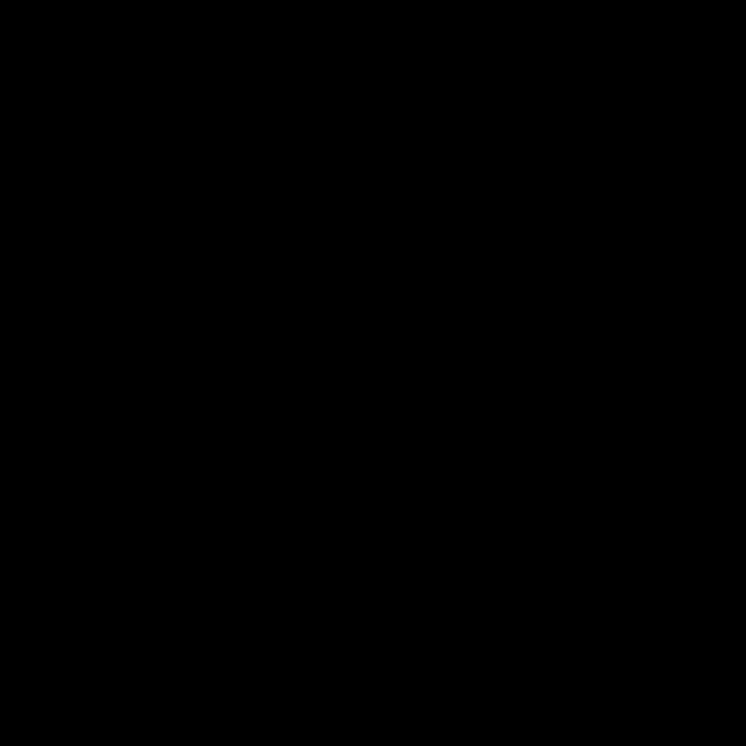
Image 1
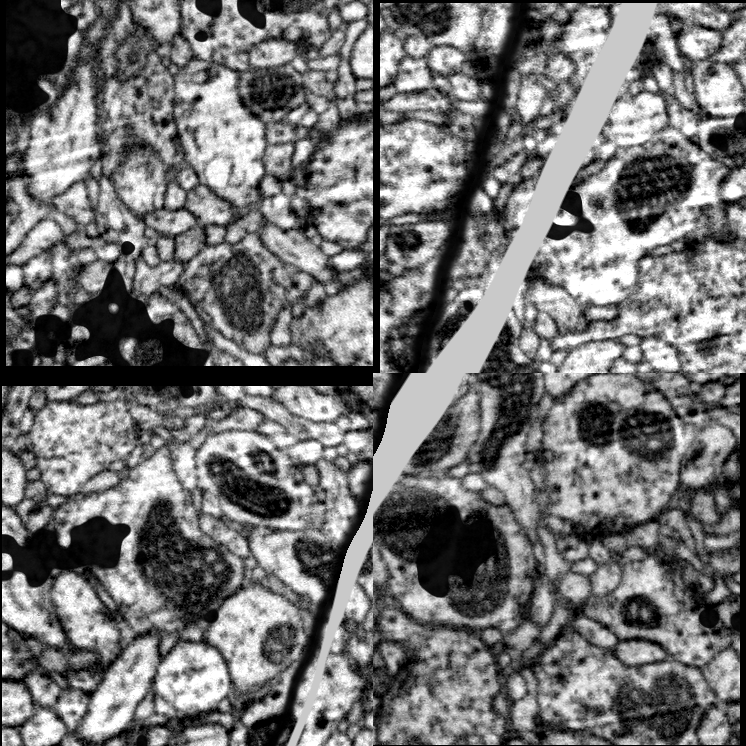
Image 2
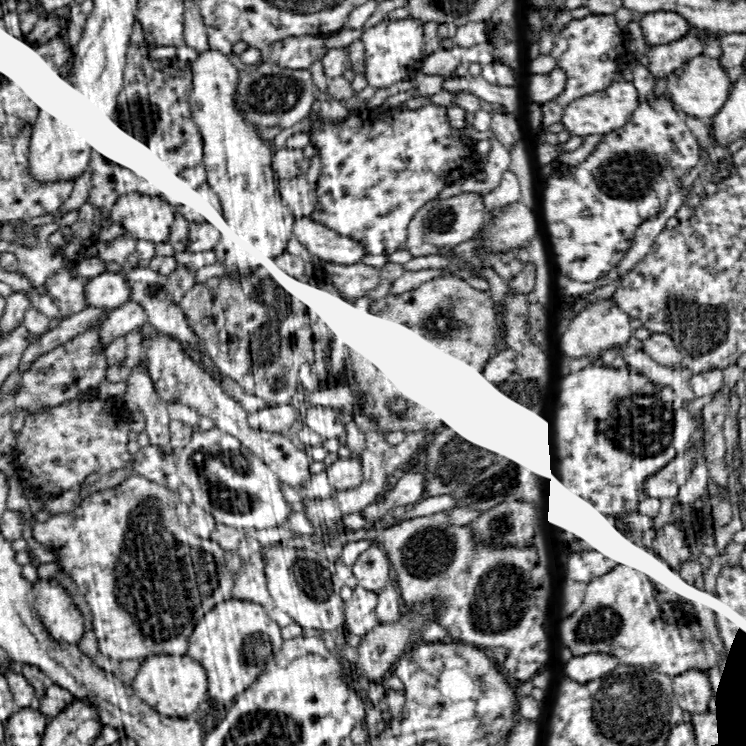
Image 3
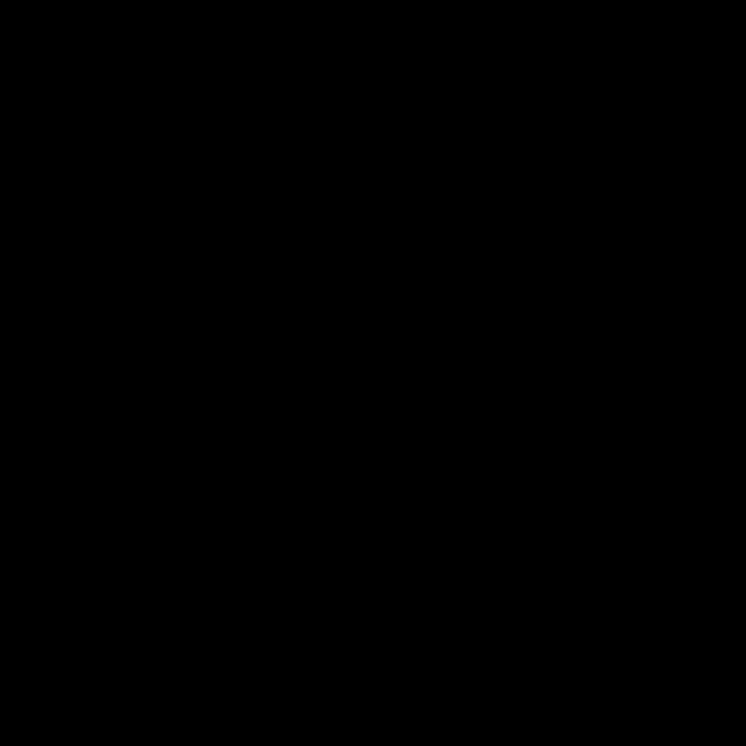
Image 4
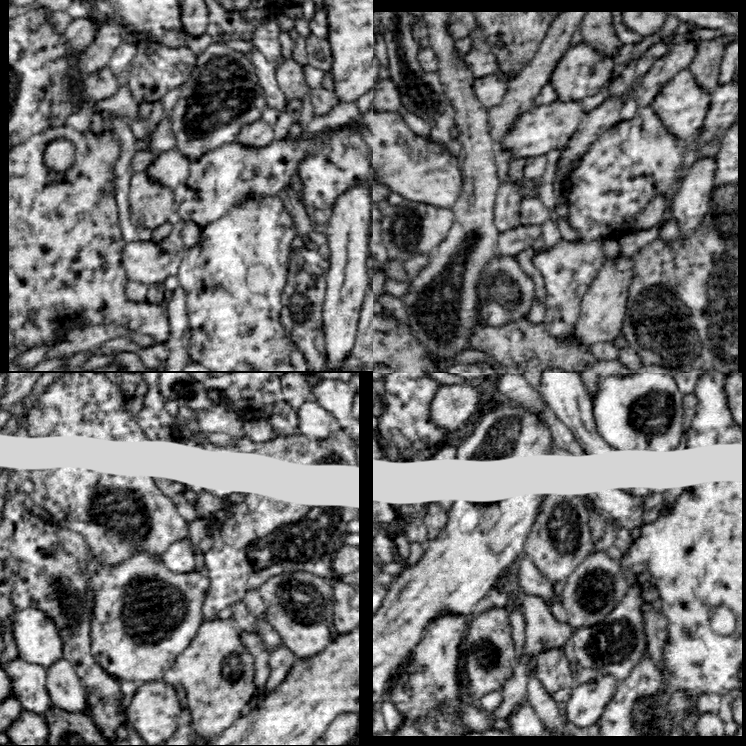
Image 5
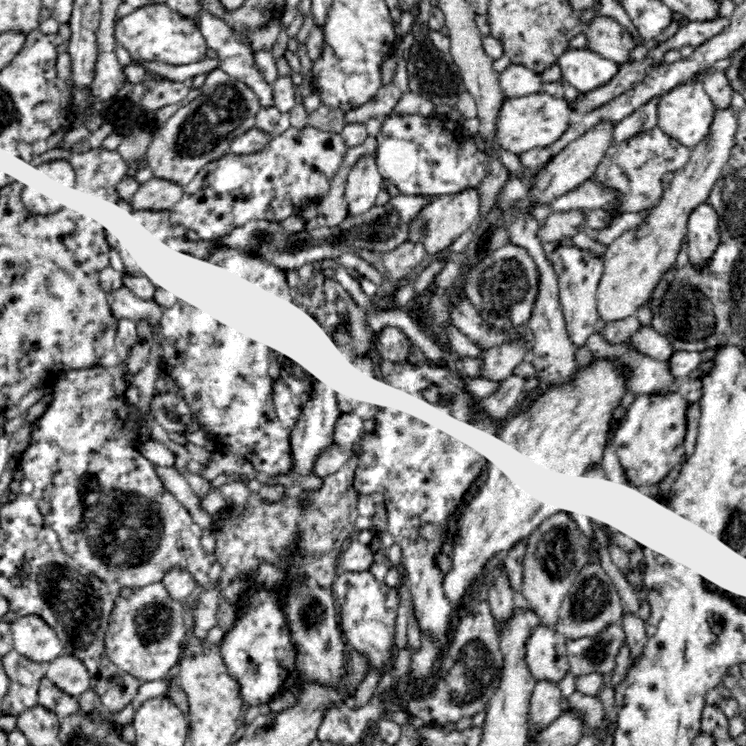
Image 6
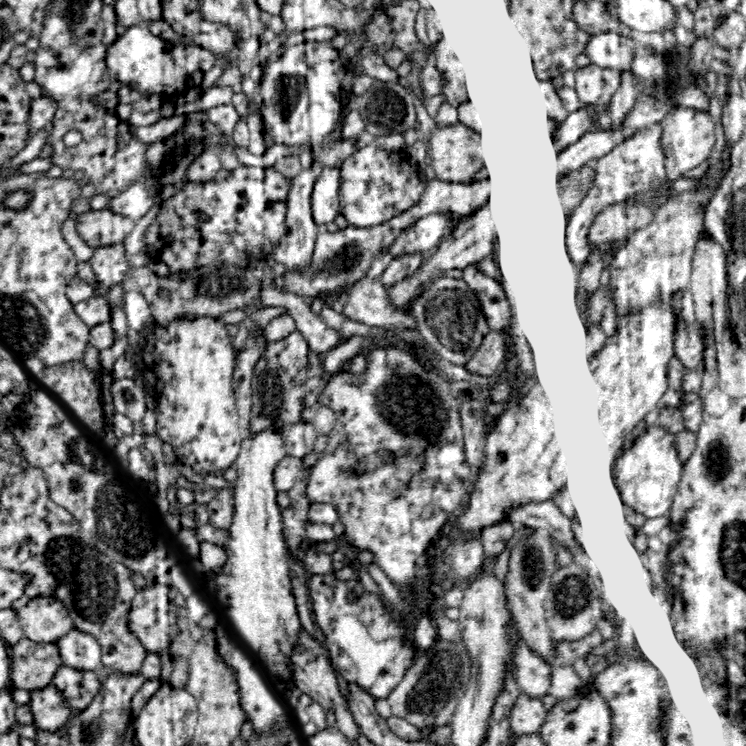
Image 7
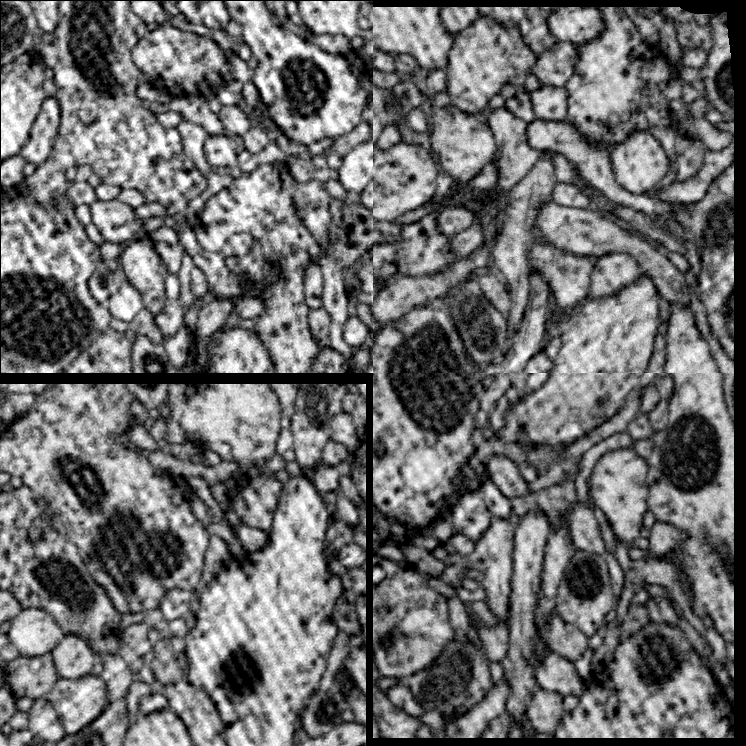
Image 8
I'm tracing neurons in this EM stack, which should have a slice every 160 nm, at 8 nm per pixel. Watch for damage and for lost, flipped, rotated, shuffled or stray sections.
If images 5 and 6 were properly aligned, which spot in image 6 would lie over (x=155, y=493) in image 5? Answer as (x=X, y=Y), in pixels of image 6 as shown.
(x=160, y=497)

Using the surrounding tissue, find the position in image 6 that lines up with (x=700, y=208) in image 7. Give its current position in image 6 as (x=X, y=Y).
(x=690, y=195)

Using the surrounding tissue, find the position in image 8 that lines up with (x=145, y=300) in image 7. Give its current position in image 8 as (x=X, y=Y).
(x=181, y=287)

